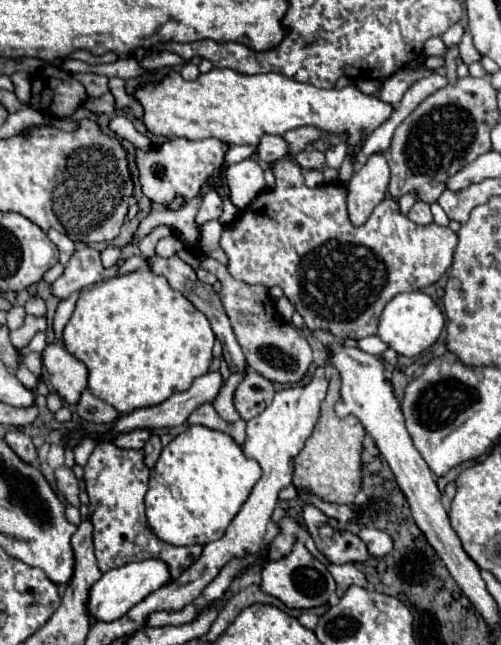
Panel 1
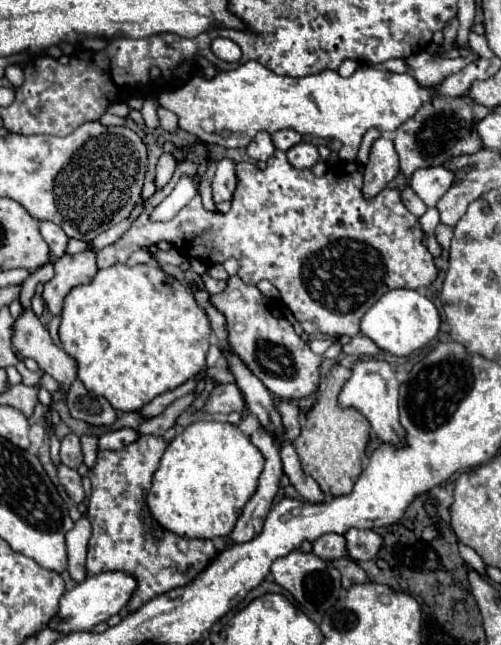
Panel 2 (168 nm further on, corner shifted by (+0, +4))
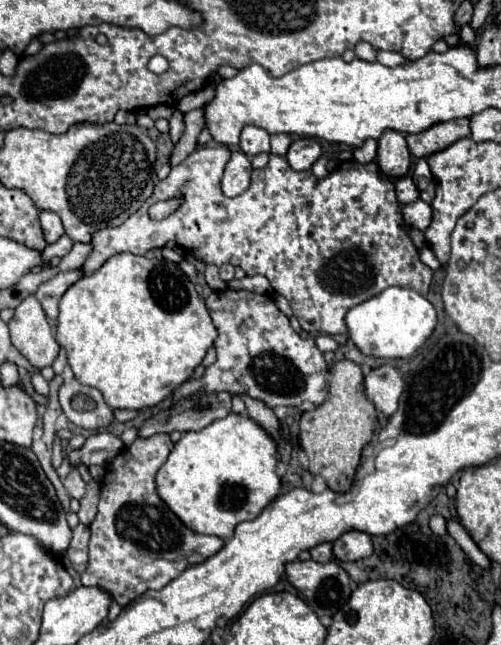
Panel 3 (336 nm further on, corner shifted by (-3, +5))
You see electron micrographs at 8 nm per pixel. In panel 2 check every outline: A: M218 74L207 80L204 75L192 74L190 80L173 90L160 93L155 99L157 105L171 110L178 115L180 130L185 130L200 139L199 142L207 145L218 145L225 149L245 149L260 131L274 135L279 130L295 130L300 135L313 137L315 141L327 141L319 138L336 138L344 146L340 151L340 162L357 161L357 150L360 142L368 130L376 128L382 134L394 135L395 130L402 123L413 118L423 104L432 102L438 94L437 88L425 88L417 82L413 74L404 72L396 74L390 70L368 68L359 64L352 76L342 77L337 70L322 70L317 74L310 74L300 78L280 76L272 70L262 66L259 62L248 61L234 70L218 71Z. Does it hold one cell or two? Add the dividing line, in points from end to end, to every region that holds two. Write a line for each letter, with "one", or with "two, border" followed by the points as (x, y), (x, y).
A: one

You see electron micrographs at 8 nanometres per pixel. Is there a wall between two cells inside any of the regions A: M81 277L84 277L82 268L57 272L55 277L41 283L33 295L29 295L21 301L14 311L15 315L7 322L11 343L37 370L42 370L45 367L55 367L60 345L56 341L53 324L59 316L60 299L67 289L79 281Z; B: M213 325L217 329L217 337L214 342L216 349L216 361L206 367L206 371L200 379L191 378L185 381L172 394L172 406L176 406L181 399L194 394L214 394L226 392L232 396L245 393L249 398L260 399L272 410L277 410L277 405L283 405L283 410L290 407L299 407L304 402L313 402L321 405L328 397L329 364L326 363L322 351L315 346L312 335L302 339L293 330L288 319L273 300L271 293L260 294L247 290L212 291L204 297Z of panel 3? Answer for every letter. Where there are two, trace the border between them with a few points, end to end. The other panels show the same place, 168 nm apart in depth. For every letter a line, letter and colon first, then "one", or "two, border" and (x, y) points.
A: two, border (34, 293), (34, 297), (47, 318), (53, 323)
B: one

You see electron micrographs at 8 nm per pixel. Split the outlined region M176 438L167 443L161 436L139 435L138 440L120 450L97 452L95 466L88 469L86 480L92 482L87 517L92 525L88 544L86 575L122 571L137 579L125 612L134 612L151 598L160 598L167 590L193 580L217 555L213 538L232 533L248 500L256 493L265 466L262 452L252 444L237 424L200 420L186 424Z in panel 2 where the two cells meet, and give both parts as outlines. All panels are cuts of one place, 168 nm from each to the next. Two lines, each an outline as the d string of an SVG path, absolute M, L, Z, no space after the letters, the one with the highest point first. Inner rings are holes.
M200 420L186 424L188 428L178 430L176 438L167 443L166 450L154 472L152 486L147 494L147 505L151 516L165 531L189 539L225 537L232 533L248 500L256 493L260 475L265 466L262 452L252 444L237 424L215 420Z
M153 434L139 435L138 440L120 450L97 452L95 466L88 469L86 480L92 482L87 517L92 525L88 544L86 575L101 572L122 571L137 579L125 612L134 612L151 598L160 598L167 590L193 580L217 555L213 540L183 538L165 531L151 516L147 494L152 486L154 472L158 468L167 442Z

